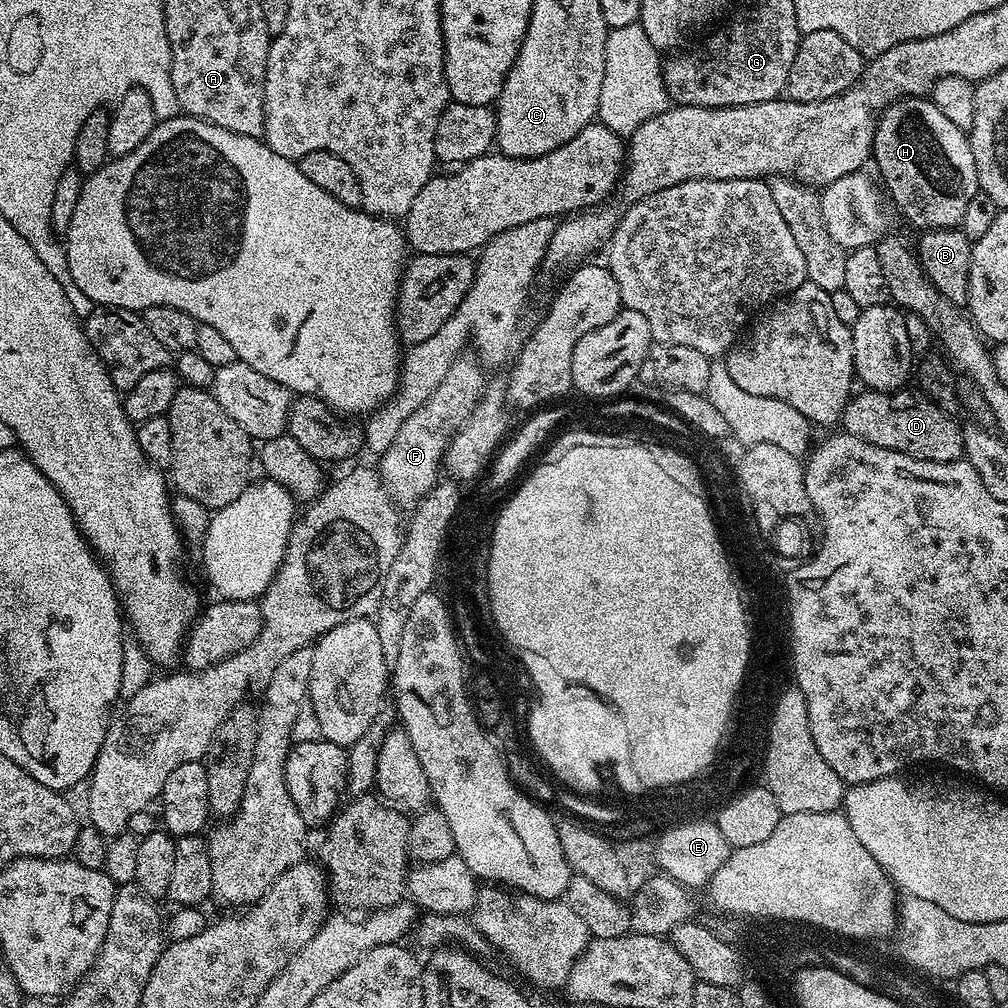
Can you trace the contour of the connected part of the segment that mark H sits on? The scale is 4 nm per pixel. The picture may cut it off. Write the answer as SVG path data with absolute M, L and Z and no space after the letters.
M909 96L903 100L895 100L885 108L876 122L872 154L874 165L880 171L879 179L891 203L892 200L896 203L897 210L916 230L960 227L962 214L966 214L970 198L974 198L974 194L980 191L978 170L974 166L974 154L970 150L967 131L954 126L954 122L950 122L950 118L946 118L946 114L942 114L942 110L934 106L931 98Z

